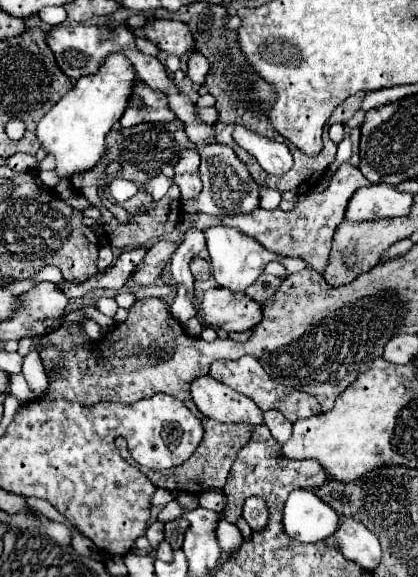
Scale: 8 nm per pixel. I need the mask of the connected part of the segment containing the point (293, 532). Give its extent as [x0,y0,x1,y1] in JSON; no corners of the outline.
[284,489,340,543]

